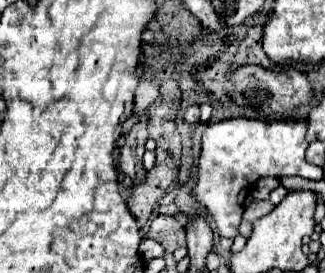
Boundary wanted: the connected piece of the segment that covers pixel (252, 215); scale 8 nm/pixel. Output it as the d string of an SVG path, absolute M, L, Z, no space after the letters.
M251 200L247 206L245 206L245 214L243 214L243 220L241 220L241 226L239 226L239 234L249 238L251 234L251 226L257 218L269 214L275 206L269 202L269 200Z

